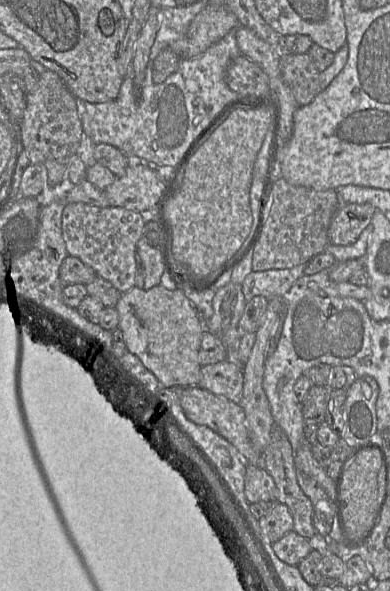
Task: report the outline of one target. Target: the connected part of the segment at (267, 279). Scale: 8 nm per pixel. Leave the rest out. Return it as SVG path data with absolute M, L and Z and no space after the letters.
M306 264L290 269L271 269L250 272L242 283L242 292L246 301L255 296L265 298L283 297L293 284L304 275Z

